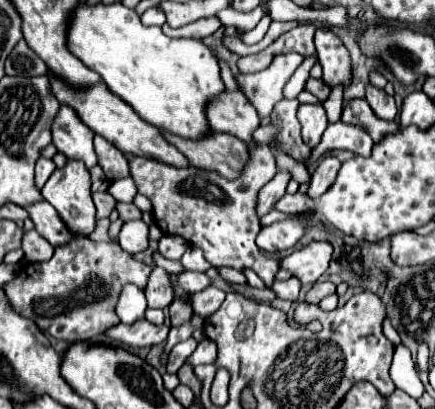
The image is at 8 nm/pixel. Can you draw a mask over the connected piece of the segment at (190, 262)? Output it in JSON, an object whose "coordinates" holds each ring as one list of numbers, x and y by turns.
{"coordinates":[[193,246,187,248,187,252,181,258,181,264,185,270,195,272,206,272,211,267,209,262,205,260,203,251,200,248,193,248]]}

